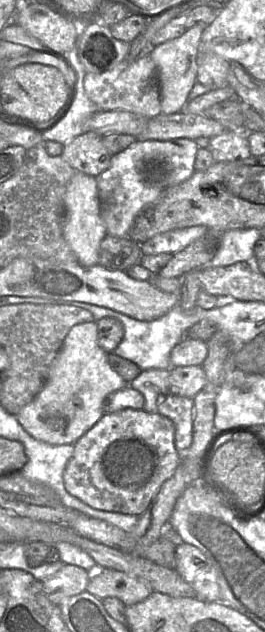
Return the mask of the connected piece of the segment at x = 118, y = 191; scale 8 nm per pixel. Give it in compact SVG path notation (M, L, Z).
M189 138L173 140L137 139L127 149L111 156L110 166L96 177L100 215L107 235L129 238L136 217L148 206L160 200L171 188L185 182L195 173L199 144Z

